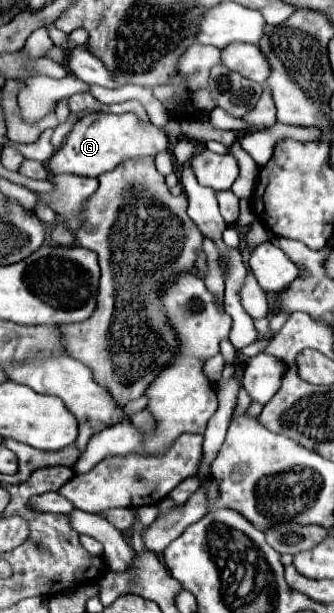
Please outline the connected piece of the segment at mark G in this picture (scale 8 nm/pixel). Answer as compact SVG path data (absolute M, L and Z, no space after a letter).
M132 111L116 115L116 113L90 113L82 117L74 129L68 133L60 151L56 151L50 159L52 173L74 173L84 177L98 177L104 171L116 169L128 159L136 157L156 157L158 153L168 151L168 137L162 127L140 121L140 117Z

